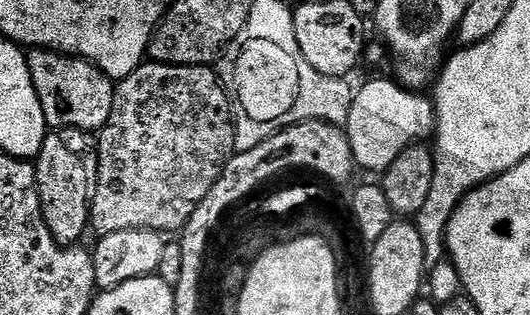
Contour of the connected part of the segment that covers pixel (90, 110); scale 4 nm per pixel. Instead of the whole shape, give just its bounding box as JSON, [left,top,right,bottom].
[26,48,116,135]

